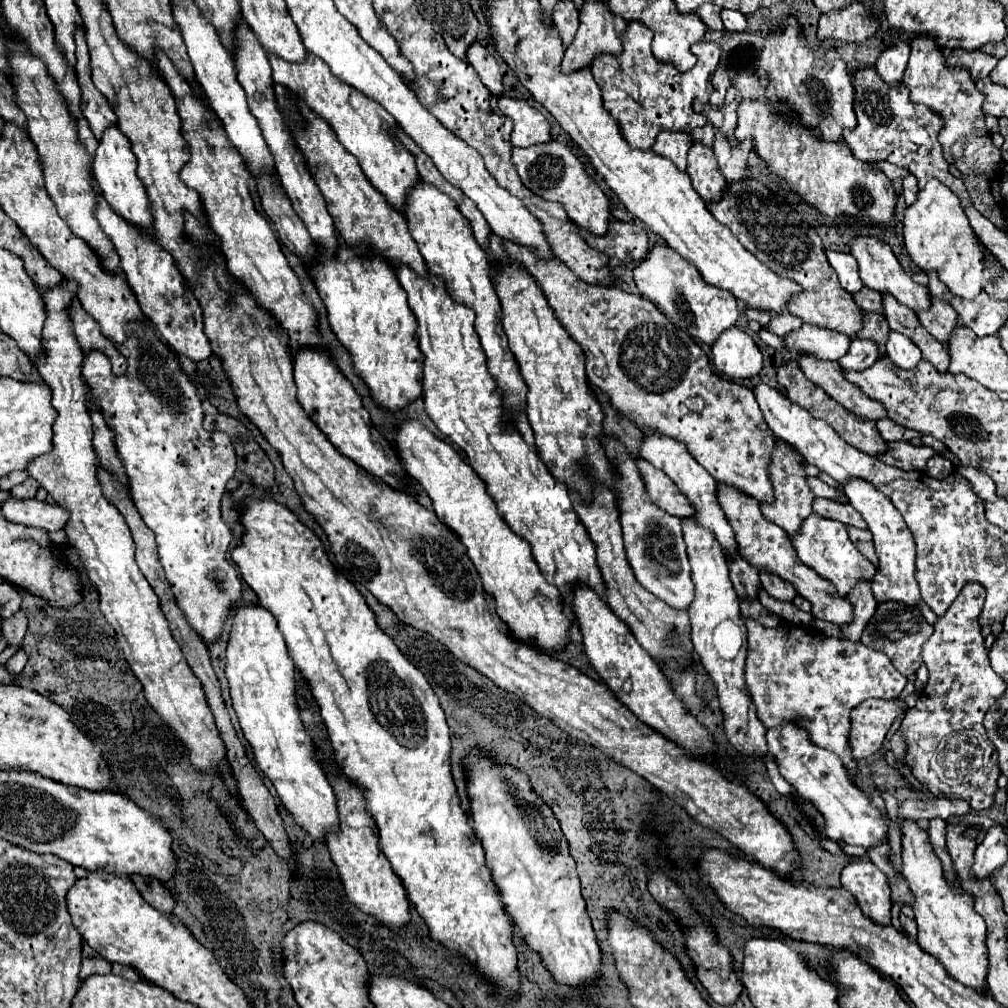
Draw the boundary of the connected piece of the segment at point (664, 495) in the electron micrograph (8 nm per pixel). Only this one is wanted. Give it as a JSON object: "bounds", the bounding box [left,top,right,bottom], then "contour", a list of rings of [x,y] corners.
{"bounds":[636,458,696,518],"contour":[[[638,458],[636,464],[646,482],[646,494],[648,494],[648,498],[652,498],[652,502],[656,506],[660,506],[662,510],[666,510],[668,514],[678,516],[678,518],[694,516],[696,510],[690,504],[690,500],[686,500],[682,496],[682,492],[676,488],[676,484],[662,470],[650,466],[650,462],[646,462],[642,458]]]}

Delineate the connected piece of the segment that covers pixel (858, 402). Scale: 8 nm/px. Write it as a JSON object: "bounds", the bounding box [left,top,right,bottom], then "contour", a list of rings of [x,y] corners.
{"bounds":[798,356,886,422],"contour":[[[802,356],[802,358],[798,358],[798,364],[808,380],[812,380],[816,386],[820,386],[830,398],[840,402],[846,410],[850,410],[866,420],[874,420],[874,422],[886,418],[886,410],[880,402],[868,398],[858,386],[846,382],[838,362]]]}

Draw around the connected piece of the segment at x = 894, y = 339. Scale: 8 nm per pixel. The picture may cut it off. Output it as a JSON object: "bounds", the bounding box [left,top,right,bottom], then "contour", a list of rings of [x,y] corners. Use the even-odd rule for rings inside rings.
{"bounds":[886,330,922,368],"contour":[[[890,330],[886,340],[886,356],[898,366],[898,368],[914,368],[922,360],[918,346],[904,334]]]}

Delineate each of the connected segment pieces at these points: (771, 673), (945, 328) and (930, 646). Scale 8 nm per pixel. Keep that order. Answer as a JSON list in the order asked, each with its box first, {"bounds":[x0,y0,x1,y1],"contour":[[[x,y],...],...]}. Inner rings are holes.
[{"bounds":[742,616,906,778],"contour":[[[742,616],[742,620],[748,630],[746,632],[748,654],[746,654],[746,670],[744,670],[746,692],[750,694],[754,706],[756,706],[756,716],[760,718],[760,722],[766,728],[774,728],[778,724],[794,720],[798,726],[802,726],[810,732],[810,740],[814,744],[836,752],[842,758],[848,774],[854,778],[856,760],[850,756],[850,746],[848,746],[850,710],[868,698],[882,698],[882,700],[898,698],[906,686],[906,676],[902,676],[892,666],[892,662],[890,662],[890,658],[886,658],[886,654],[864,646],[862,642],[828,638],[822,632],[818,632],[814,626],[798,626],[798,624],[782,622],[776,628],[766,628],[754,618]]]},{"bounds":[918,298,958,342],"contour":[[[930,298],[932,306],[928,310],[918,312],[920,324],[938,340],[938,342],[948,342],[954,326],[958,324],[958,316],[954,314],[954,308],[940,300],[940,298]]]},{"bounds":[900,582,1006,810],"contour":[[[976,582],[966,584],[960,598],[936,620],[934,634],[922,648],[924,664],[930,670],[928,684],[916,706],[906,712],[900,724],[900,732],[908,742],[906,764],[912,768],[912,774],[920,784],[924,784],[934,796],[962,798],[970,802],[974,810],[990,808],[998,790],[998,756],[984,734],[982,720],[986,710],[1006,690],[1002,678],[990,668],[984,648],[984,636],[978,622],[984,598],[986,590],[982,586]],[[968,732],[978,732],[980,736]],[[946,736],[950,736],[950,742],[944,740]]]}]

